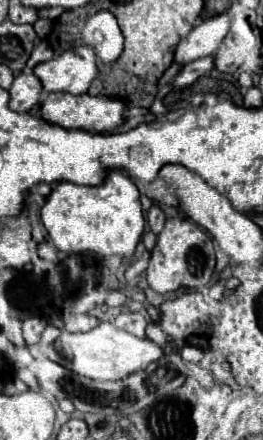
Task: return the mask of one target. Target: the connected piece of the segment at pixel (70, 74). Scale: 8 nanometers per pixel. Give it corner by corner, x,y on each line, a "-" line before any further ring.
88,45
68,49
32,69
46,91
68,91
72,95
86,93
96,71
96,53

